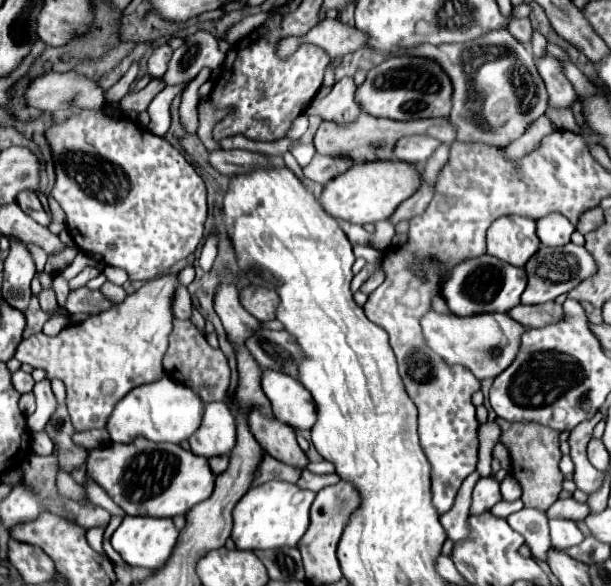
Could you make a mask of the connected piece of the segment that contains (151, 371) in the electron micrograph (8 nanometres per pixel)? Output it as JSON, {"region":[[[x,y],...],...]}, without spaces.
{"region":[[[163,275],[145,283],[139,291],[125,297],[123,303],[113,305],[109,311],[99,315],[91,315],[81,323],[73,323],[65,327],[57,337],[47,337],[45,333],[31,335],[23,339],[17,347],[17,361],[27,363],[31,367],[43,367],[47,371],[47,379],[63,379],[63,373],[71,373],[71,397],[75,397],[75,431],[89,429],[105,429],[107,419],[111,417],[113,407],[133,389],[145,383],[153,383],[165,375],[161,359],[167,349],[167,335],[171,331],[171,299],[177,287],[175,275]]]}

